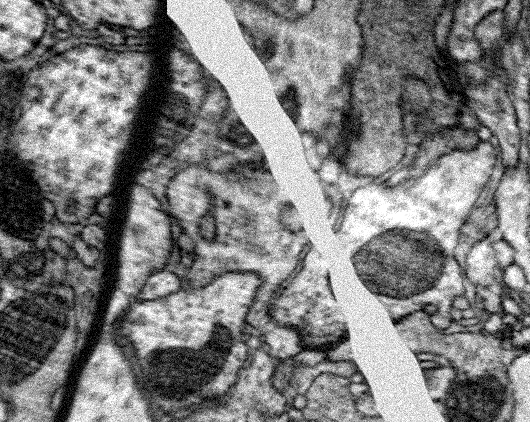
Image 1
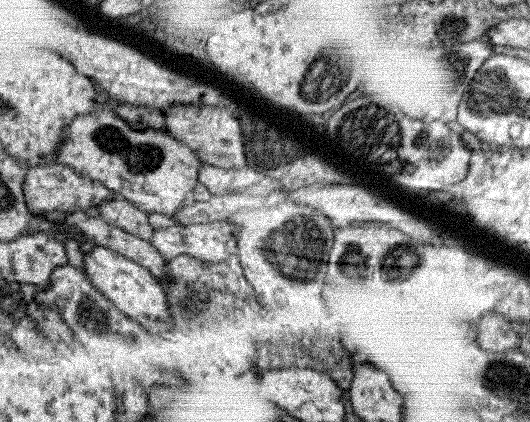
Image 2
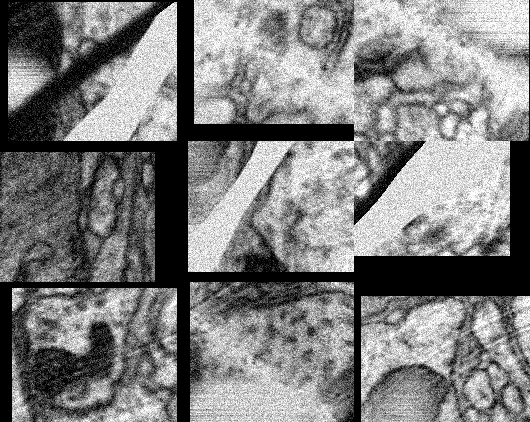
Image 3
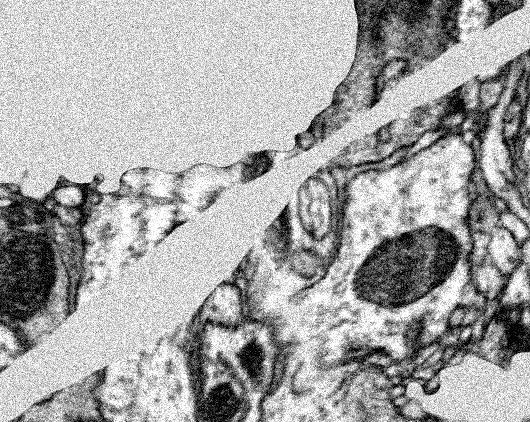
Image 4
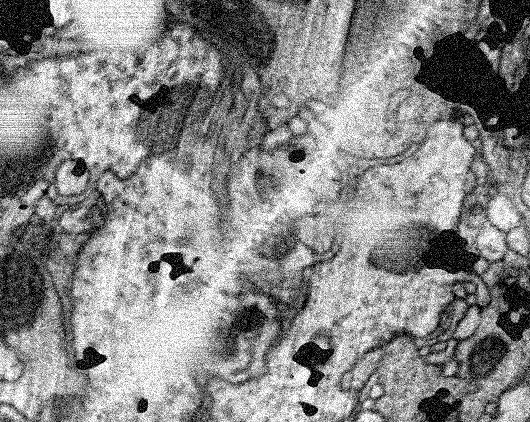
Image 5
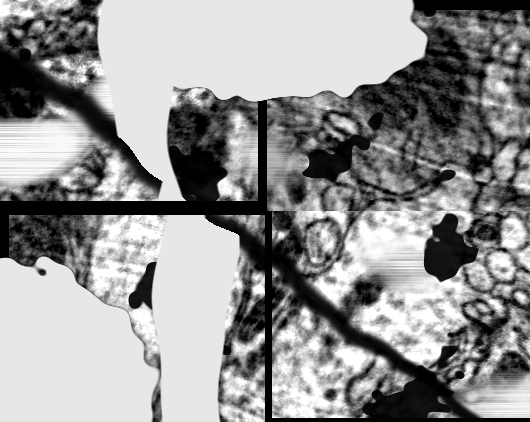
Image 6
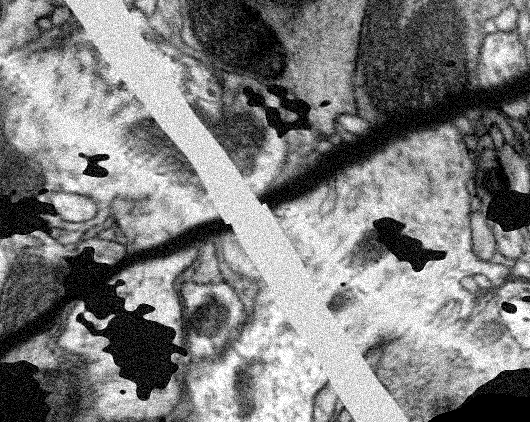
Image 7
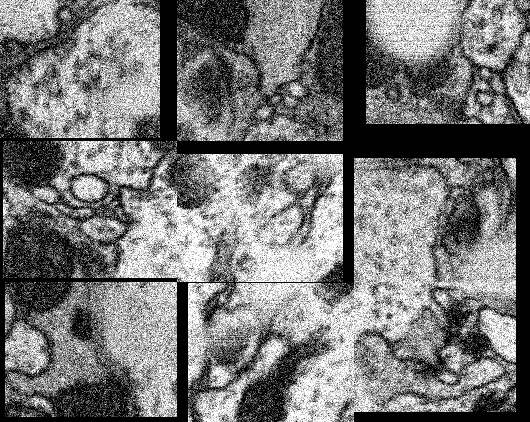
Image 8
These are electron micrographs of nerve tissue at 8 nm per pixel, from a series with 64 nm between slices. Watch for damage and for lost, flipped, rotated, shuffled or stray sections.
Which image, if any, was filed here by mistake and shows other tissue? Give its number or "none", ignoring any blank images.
2

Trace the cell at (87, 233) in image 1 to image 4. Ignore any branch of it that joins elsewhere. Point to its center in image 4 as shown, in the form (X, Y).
(71, 196)

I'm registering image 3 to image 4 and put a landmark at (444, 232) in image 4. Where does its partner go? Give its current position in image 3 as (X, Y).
(432, 374)

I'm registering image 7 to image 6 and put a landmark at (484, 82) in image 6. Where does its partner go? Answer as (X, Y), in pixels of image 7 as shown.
(481, 55)

